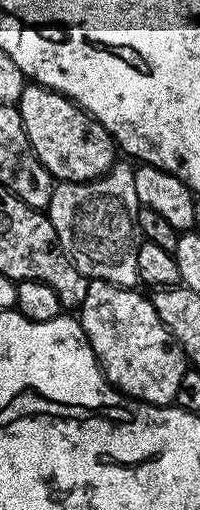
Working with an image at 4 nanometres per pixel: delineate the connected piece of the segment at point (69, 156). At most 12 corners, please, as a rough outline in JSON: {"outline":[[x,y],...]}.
{"outline":[[28,84],[16,105],[58,182],[95,182],[114,138],[71,98]]}

